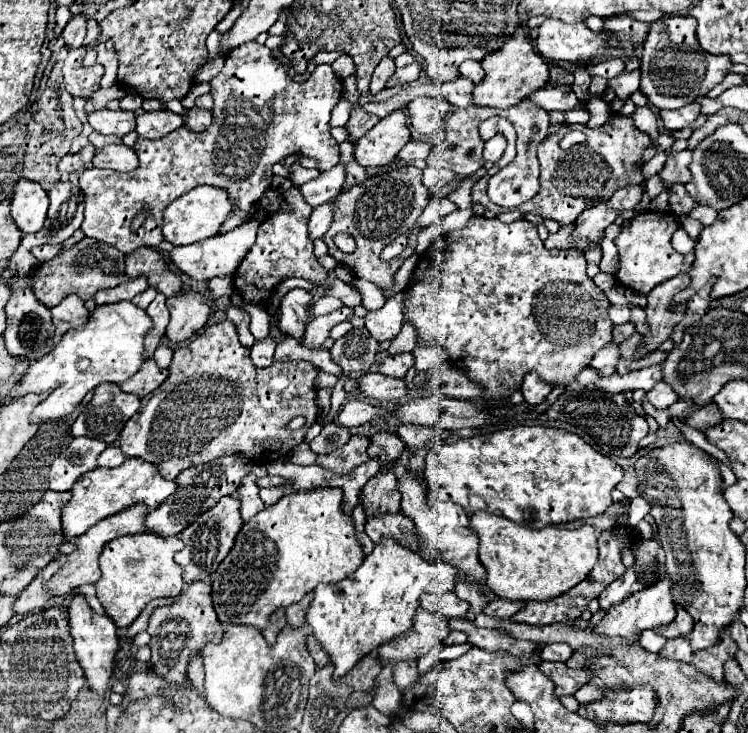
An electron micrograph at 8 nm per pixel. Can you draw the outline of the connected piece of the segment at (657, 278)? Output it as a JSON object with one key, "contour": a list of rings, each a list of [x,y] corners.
{"contour":[[[641,212],[629,226],[623,226],[621,234],[613,240],[619,250],[617,282],[629,290],[649,294],[657,284],[677,276],[683,264],[683,256],[671,248],[671,236],[677,226],[677,218],[667,212]]]}

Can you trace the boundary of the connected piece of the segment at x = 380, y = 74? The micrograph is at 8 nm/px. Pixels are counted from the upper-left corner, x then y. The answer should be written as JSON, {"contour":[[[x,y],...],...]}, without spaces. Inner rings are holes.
{"contour":[[[385,56],[385,58],[379,62],[379,66],[375,68],[375,72],[373,72],[369,92],[371,92],[371,94],[375,94],[375,92],[379,92],[381,88],[385,88],[387,80],[393,76],[393,72],[395,72],[395,62],[393,62],[393,58]]]}

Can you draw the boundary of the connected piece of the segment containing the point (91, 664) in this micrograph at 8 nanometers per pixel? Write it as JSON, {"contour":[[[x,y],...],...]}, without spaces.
{"contour":[[[75,594],[69,598],[69,632],[73,636],[73,648],[77,654],[77,660],[87,676],[89,688],[93,688],[95,692],[99,692],[101,696],[107,694],[109,690],[109,678],[111,678],[111,670],[113,670],[113,658],[119,650],[119,642],[117,642],[117,626],[113,624],[113,620],[109,616],[99,616],[95,614],[85,596],[83,594]]]}

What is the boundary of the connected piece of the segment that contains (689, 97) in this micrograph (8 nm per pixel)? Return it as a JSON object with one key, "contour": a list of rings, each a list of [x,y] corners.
{"contour":[[[663,16],[651,22],[651,30],[643,44],[641,56],[641,92],[653,106],[677,110],[701,96],[729,72],[731,60],[727,56],[711,56],[699,48],[695,40],[695,18],[691,16]]]}

